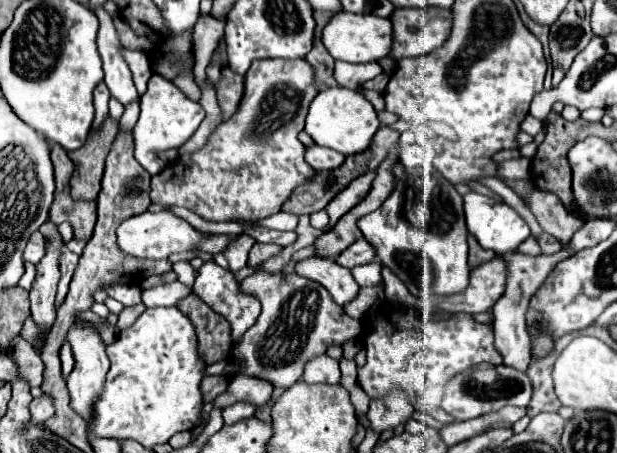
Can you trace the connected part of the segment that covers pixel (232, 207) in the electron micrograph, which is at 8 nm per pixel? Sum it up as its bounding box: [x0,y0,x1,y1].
[151,58,319,222]

